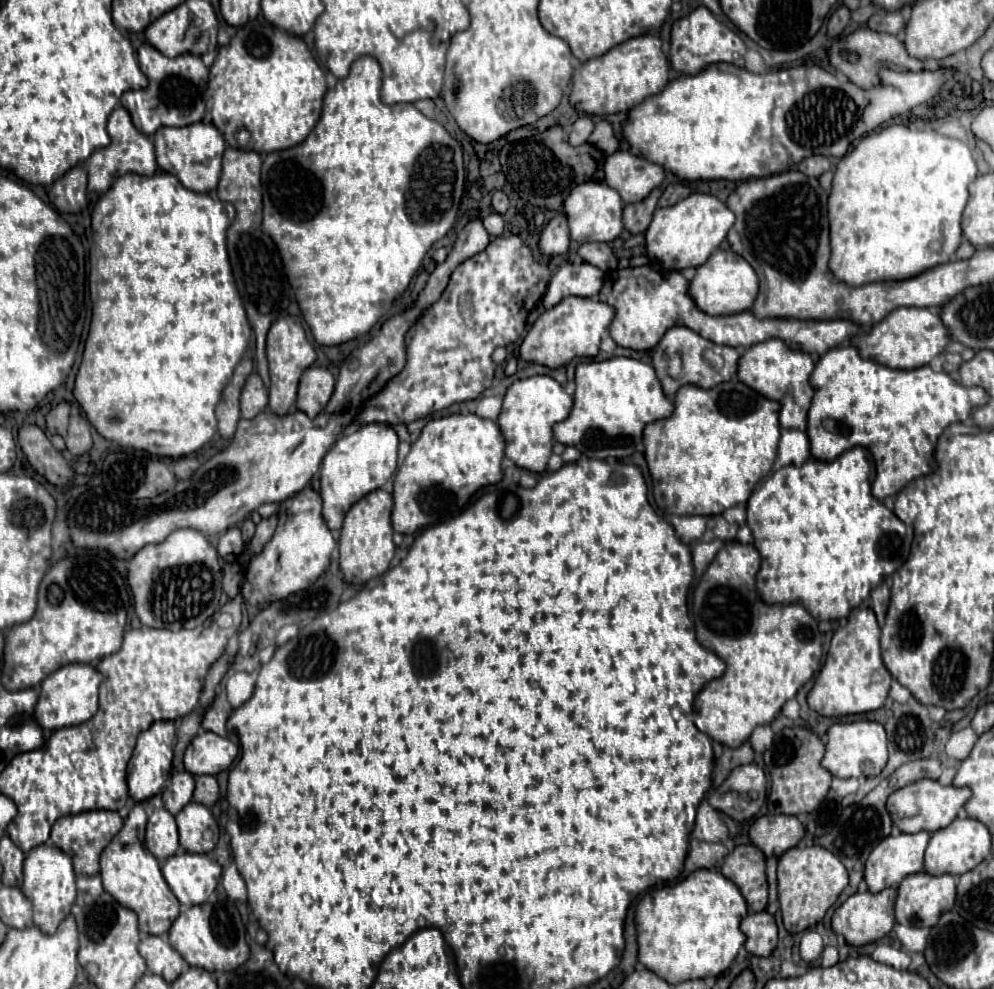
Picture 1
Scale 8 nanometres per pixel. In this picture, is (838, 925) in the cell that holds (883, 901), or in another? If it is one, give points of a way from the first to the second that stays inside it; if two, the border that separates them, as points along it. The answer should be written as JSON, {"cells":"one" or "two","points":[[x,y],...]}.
{"cells":"one","points":[[881,908],[864,938]]}

